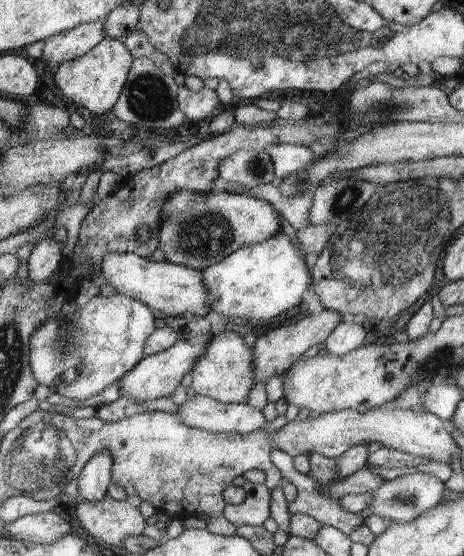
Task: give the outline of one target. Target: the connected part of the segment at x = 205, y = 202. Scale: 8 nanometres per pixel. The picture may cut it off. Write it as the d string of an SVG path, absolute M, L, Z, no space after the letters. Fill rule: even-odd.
M180 190L162 205L159 248L167 262L202 271L243 246L262 243L282 232L278 217L279 211L270 202L246 194Z

